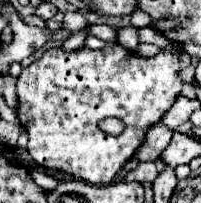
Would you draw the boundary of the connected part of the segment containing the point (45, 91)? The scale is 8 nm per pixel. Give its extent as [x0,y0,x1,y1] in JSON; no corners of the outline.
[17,44,181,184]

